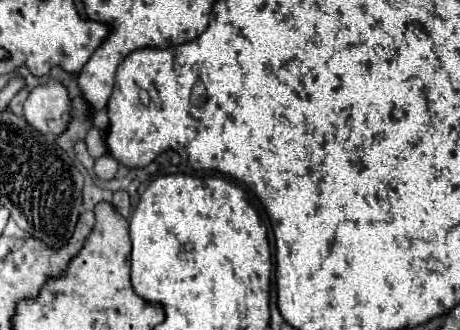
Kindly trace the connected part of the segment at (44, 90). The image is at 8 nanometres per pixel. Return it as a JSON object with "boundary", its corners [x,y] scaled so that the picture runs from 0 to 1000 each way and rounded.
{"boundary":[[[130,242],[78,261],[52,309],[52,358],[96,406],[130,412],[152,370],[152,291]]]}

